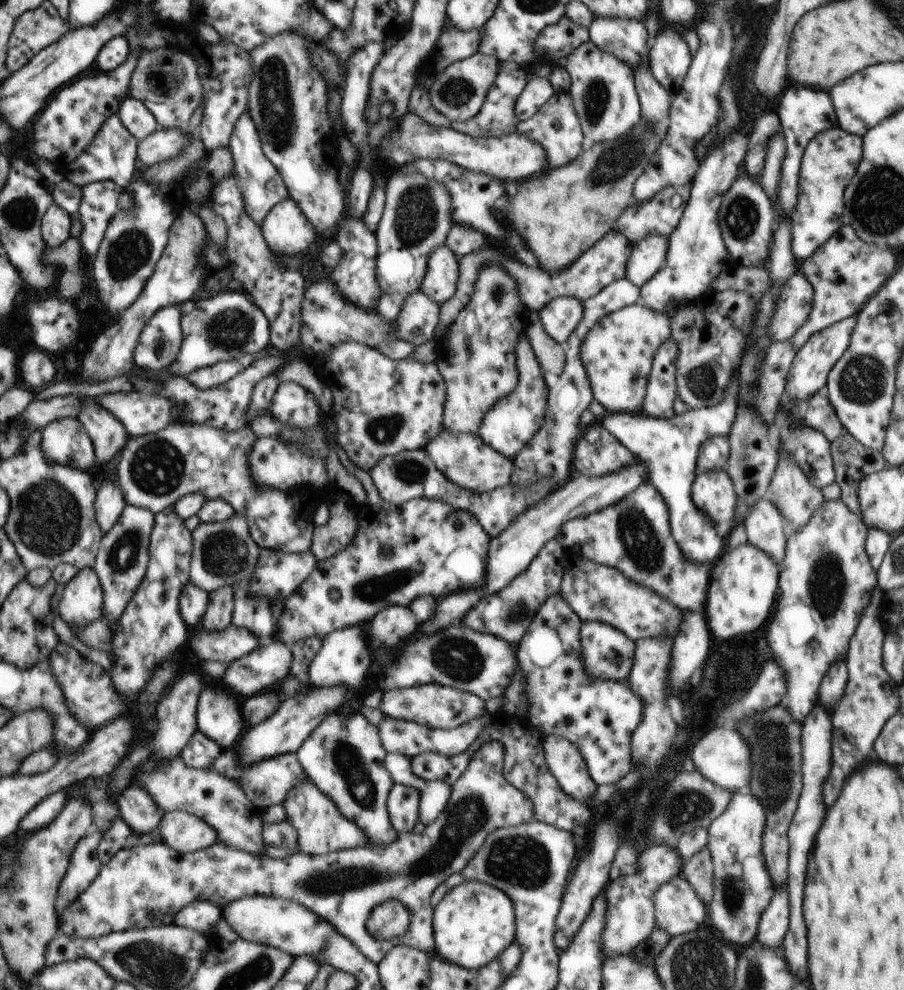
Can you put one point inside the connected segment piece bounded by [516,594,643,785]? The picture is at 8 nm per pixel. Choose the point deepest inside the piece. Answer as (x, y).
(599, 716)

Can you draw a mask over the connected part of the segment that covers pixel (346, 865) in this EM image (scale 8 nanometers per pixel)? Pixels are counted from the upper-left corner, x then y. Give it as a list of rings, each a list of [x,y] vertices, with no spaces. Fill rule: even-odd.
[[[498,741],[484,743],[470,758],[463,775],[451,785],[449,803],[441,815],[425,828],[421,836],[416,836],[413,832],[399,834],[399,838],[386,847],[368,844],[365,847],[337,850],[325,855],[299,852],[284,859],[246,854],[220,840],[212,847],[193,853],[179,853],[164,841],[119,850],[108,864],[102,866],[89,887],[61,912],[60,930],[66,936],[95,939],[128,929],[175,924],[176,913],[194,901],[208,901],[222,910],[230,901],[245,896],[274,895],[276,898],[293,900],[308,907],[329,922],[342,936],[351,940],[374,964],[380,963],[389,949],[398,944],[432,954],[435,938],[431,896],[436,887],[454,873],[460,873],[491,832],[534,818],[531,800],[525,792],[518,790],[505,779],[502,768],[503,744]]]

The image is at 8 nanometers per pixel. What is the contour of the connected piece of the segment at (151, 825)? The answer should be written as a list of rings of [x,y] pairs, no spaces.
[[[128,786],[118,798],[119,816],[138,834],[148,834],[161,824],[165,810],[160,810],[149,793],[138,786]]]

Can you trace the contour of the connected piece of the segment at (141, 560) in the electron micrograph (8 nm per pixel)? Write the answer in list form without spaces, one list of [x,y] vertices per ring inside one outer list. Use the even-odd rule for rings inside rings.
[[[128,505],[124,508],[119,522],[104,535],[100,554],[93,568],[104,587],[104,618],[114,626],[125,612],[136,589],[145,579],[149,557],[149,540],[155,514],[150,509]]]

